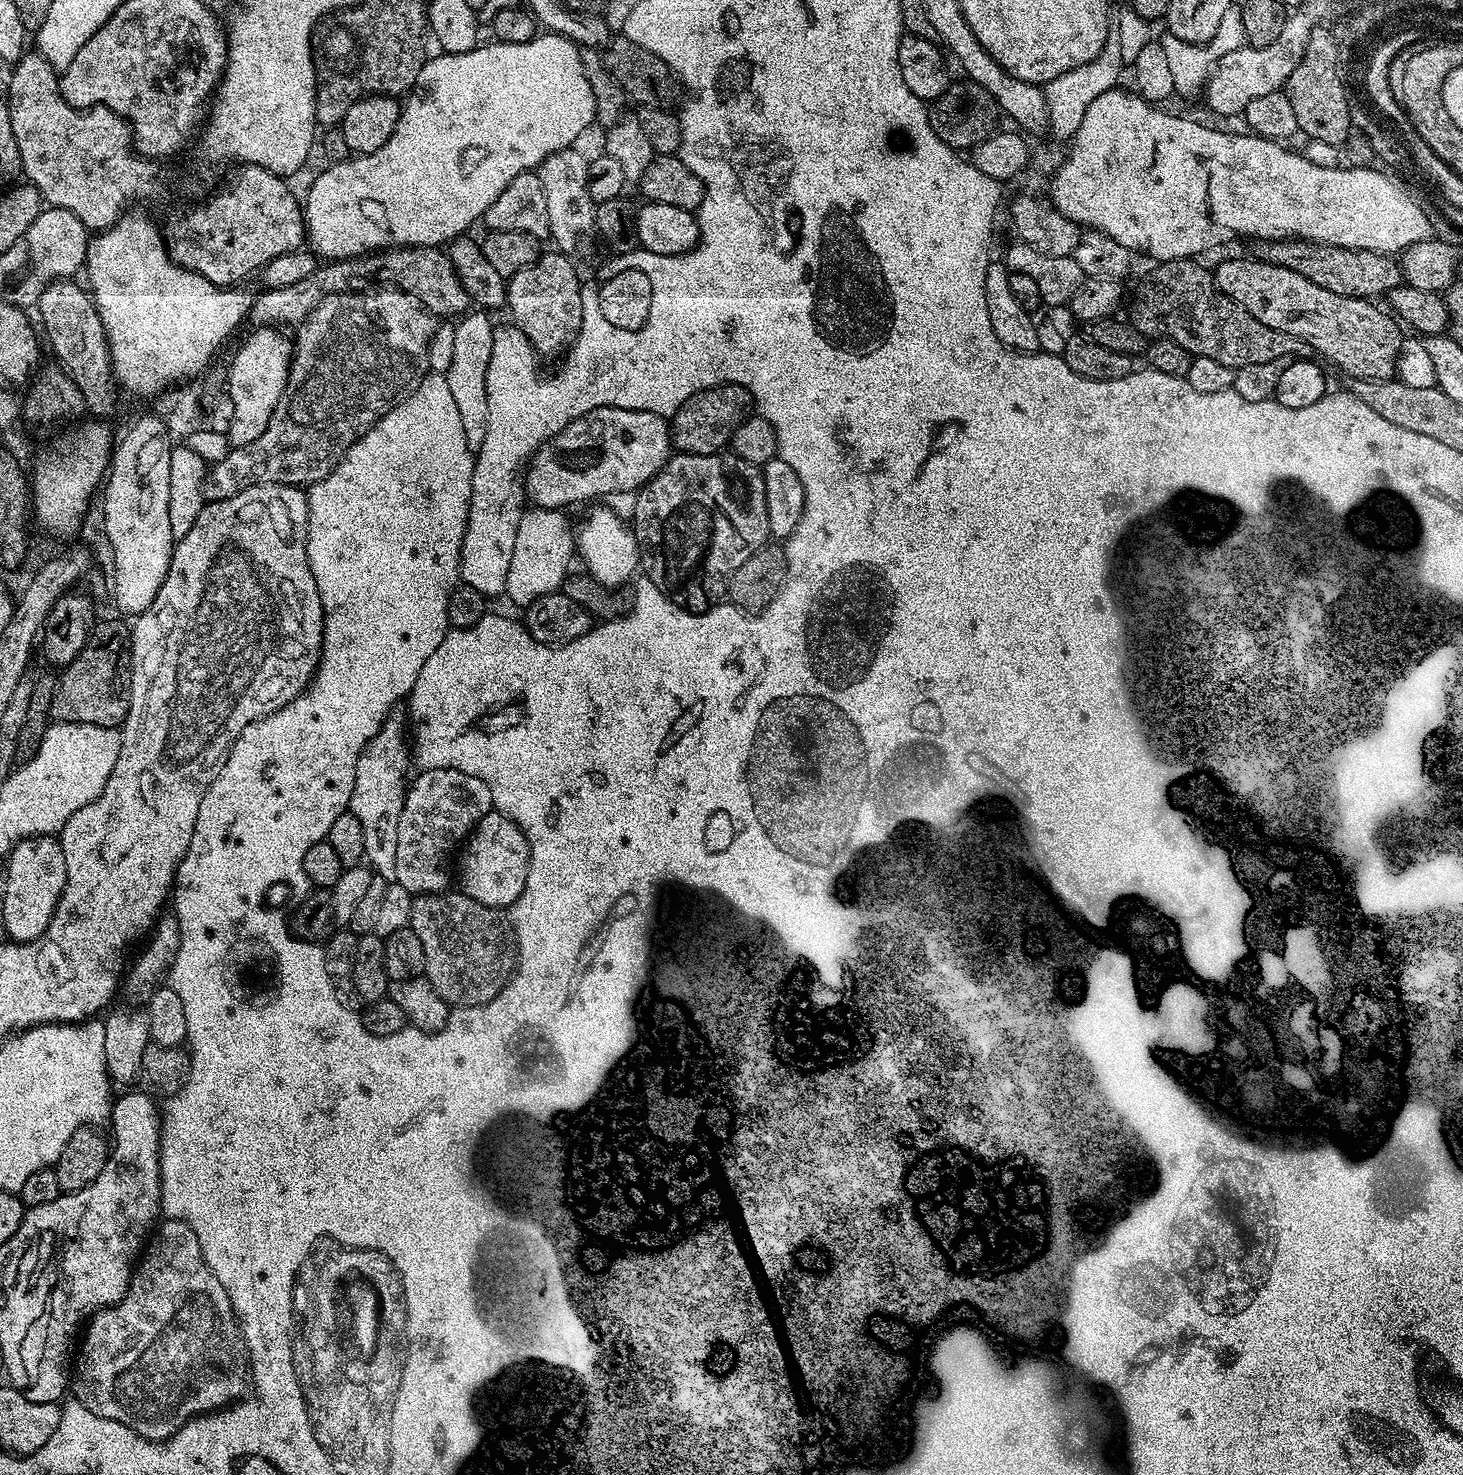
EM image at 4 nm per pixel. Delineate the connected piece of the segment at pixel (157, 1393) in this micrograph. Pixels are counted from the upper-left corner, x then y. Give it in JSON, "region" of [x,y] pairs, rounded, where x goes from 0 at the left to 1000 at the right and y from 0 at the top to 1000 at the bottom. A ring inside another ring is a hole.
{"region":[[[113,826],[111,829],[106,833],[105,837],[103,839],[104,844],[102,846],[100,844],[100,848],[95,852],[87,874],[83,881],[79,884],[68,887],[59,896],[59,902],[57,904],[57,909],[56,909],[56,906],[53,911],[53,919],[51,922],[51,948],[54,951],[58,952],[64,959],[81,965],[85,965],[87,968],[102,975],[118,974],[129,963],[139,961],[140,959],[161,950],[163,947],[161,946],[167,941],[167,936],[168,938],[171,933],[171,922],[168,919],[167,910],[164,905],[164,899],[161,897],[161,889],[159,887],[159,883],[152,869],[149,869],[149,866],[146,866],[146,861],[144,861],[144,858],[141,858],[141,856],[138,853],[138,845],[135,845],[135,837],[133,837],[133,834],[130,834],[130,831],[124,827]]]}

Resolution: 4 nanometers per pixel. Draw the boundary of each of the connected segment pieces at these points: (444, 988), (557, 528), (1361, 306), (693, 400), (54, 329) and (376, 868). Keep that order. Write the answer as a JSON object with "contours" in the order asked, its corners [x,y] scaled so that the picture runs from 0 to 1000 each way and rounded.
{"contours":[[[[316,603],[284,607],[280,627],[291,647],[289,661],[309,682],[323,683],[335,679],[344,670],[351,656],[351,637],[340,616],[324,612]]],[[[364,343],[355,352],[344,401],[356,412],[360,412],[368,405],[375,404],[385,398],[383,396],[394,374],[393,363],[386,349],[382,345]]],[[[861,175],[837,176],[830,182],[830,189],[835,200],[841,201],[846,209],[852,209],[857,216],[860,216],[860,218],[863,218],[863,221],[865,221],[869,225],[878,225],[889,231],[889,234],[894,235],[895,233],[901,241],[906,241],[912,249],[917,249],[921,256],[942,258],[955,254],[956,245],[958,241],[958,220],[945,208],[940,209],[937,203],[910,199],[909,197],[899,193],[895,188],[891,188],[890,186],[885,185],[879,180],[867,179]]],[[[493,260],[491,263],[482,263],[481,265],[470,269],[465,277],[458,283],[459,302],[463,307],[483,308],[488,309],[500,302],[502,292],[506,285],[515,281],[514,268],[504,260]]],[[[51,189],[38,190],[29,197],[26,211],[27,210],[27,217],[30,219],[30,224],[33,226],[33,231],[36,233],[35,241],[38,242],[42,249],[49,255],[52,260],[52,265],[57,271],[66,279],[67,281],[71,282],[77,277],[77,273],[79,271],[81,261],[77,254],[77,241],[74,237],[74,230],[70,221],[70,216],[67,213],[65,205],[63,204],[62,200],[57,195],[52,193]]],[[[269,484],[263,488],[262,492],[253,500],[253,503],[247,508],[245,514],[245,519],[242,522],[242,536],[238,544],[239,550],[245,557],[247,557],[249,566],[249,579],[255,592],[262,595],[263,597],[268,598],[271,595],[271,580],[272,579],[272,555],[275,552],[276,538],[280,531],[279,526],[279,515],[280,518],[280,502],[278,498],[278,488]]]]}

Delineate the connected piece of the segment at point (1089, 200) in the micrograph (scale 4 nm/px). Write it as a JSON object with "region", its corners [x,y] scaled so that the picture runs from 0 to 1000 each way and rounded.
{"region":[[[768,58],[757,60],[751,64],[751,66],[748,66],[745,72],[742,73],[742,79],[740,80],[740,84],[737,85],[735,92],[729,98],[731,99],[730,106],[725,110],[722,120],[720,119],[718,120],[718,140],[723,142],[727,146],[742,155],[751,156],[755,160],[761,161],[761,164],[767,164],[767,167],[770,167],[775,172],[783,171],[787,178],[817,175],[820,174],[820,171],[823,171],[826,168],[823,163],[842,163],[844,160],[859,160],[859,163],[861,164],[885,161],[888,163],[896,163],[897,165],[956,172],[967,164],[972,164],[979,159],[977,144],[973,144],[950,120],[945,119],[938,114],[919,114],[919,113],[905,114],[903,111],[899,111],[893,105],[888,106],[886,103],[880,103],[878,101],[878,98],[871,95],[865,95],[858,91],[847,92],[845,89],[833,89],[833,87],[825,87],[817,81],[811,81],[809,79],[800,79],[793,73],[795,73],[782,67],[776,61],[770,62]]]}

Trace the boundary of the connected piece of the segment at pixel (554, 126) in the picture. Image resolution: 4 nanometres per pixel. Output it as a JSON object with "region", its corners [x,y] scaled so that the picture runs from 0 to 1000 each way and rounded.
{"region":[[[367,23],[365,26],[359,30],[342,30],[341,28],[336,28],[330,33],[330,31],[326,31],[321,35],[310,35],[308,37],[304,37],[296,41],[290,41],[288,47],[286,50],[284,54],[284,58],[280,60],[278,63],[278,67],[275,71],[275,75],[273,77],[273,82],[271,84],[271,89],[268,93],[261,98],[258,102],[255,103],[250,103],[248,104],[243,104],[237,109],[232,111],[227,111],[226,113],[222,113],[223,115],[214,123],[211,127],[211,136],[208,135],[207,136],[206,140],[208,142],[208,153],[209,155],[209,165],[211,169],[217,174],[221,175],[222,174],[222,177],[224,178],[238,178],[241,175],[241,174],[249,174],[251,171],[256,172],[258,169],[265,169],[269,167],[277,167],[278,168],[301,168],[301,167],[306,166],[307,164],[318,159],[321,157],[320,154],[323,151],[327,150],[332,145],[332,142],[335,142],[335,140],[338,140],[338,136],[340,134],[340,132],[343,132],[343,129],[346,129],[346,126],[349,126],[349,123],[351,121],[354,121],[354,118],[357,117],[363,117],[364,115],[368,115],[370,109],[373,108],[376,104],[379,103],[383,103],[385,100],[390,100],[393,98],[395,91],[398,91],[398,88],[405,86],[407,75],[406,75],[406,64],[403,61],[403,56],[401,53],[399,49],[399,45],[396,41],[397,33],[394,31],[392,30],[390,27],[388,27],[386,24],[381,24],[379,23]]]}

